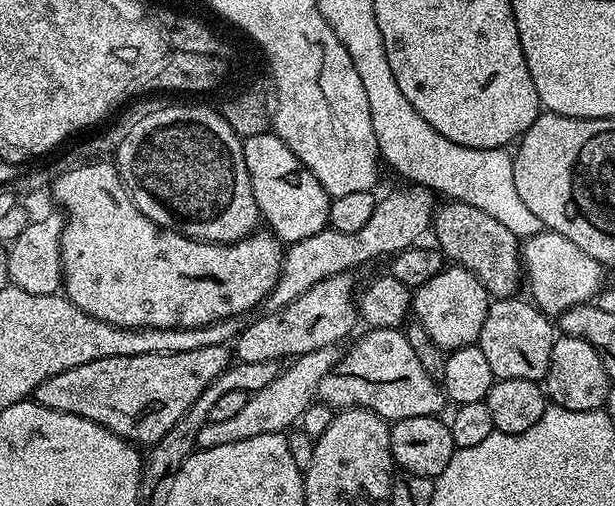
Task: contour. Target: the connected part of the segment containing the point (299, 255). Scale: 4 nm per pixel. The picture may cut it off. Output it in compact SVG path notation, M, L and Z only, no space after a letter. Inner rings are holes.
M410 185L406 188L408 189L396 191L386 197L381 196L367 226L358 231L340 232L327 227L308 239L293 242L285 250L282 274L278 277L276 287L266 298L265 308L270 311L282 309L324 278L351 272L368 261L384 255L390 257L413 246L424 231L431 228L436 211L436 197L433 190L423 186Z

